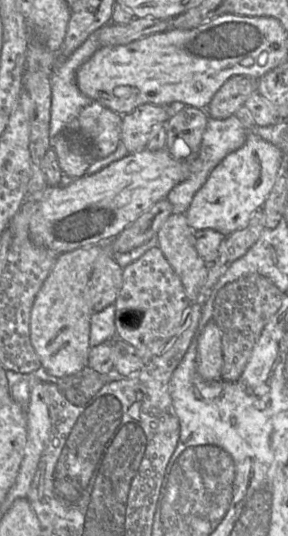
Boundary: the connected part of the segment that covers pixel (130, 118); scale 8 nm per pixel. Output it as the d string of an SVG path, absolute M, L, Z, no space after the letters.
M142 104L132 112L122 116L121 138L128 153L146 148L151 133L158 124L165 124L169 115L165 106Z

